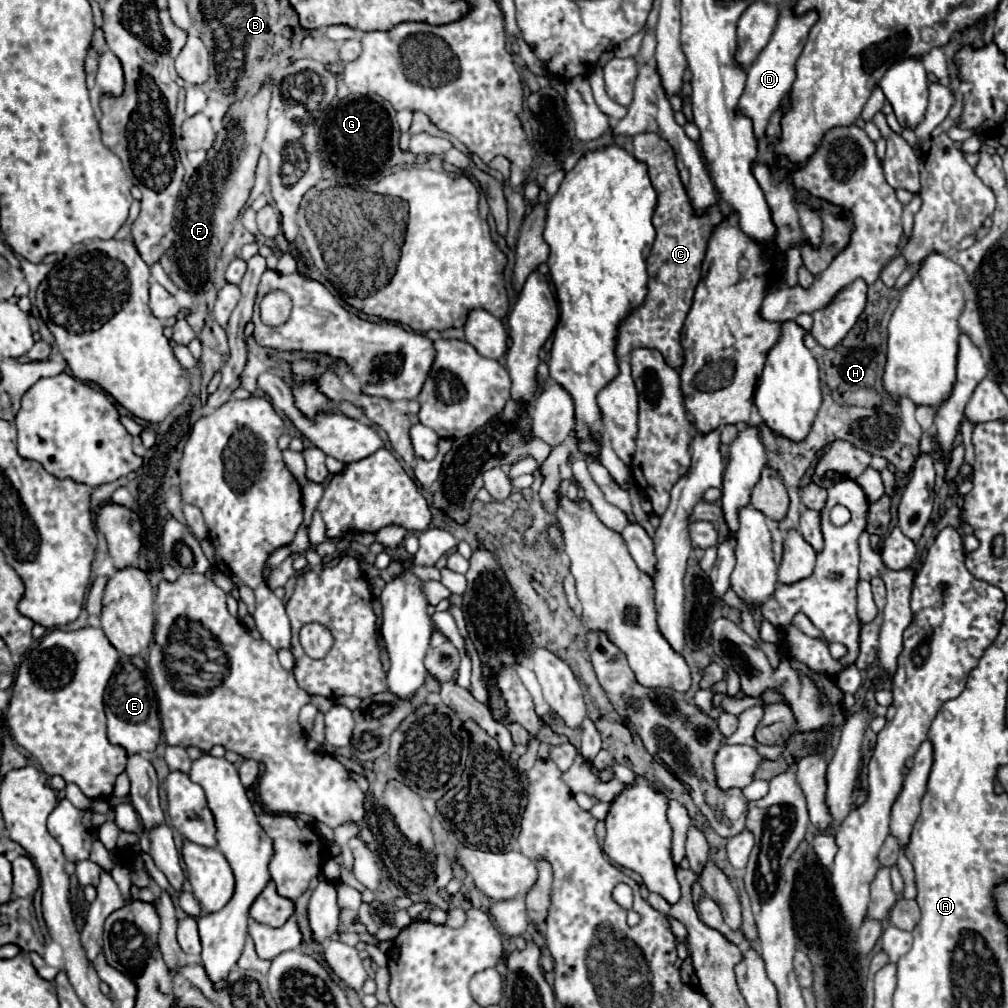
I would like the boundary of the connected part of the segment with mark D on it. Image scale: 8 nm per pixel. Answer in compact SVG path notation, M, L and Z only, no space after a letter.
M786 2L780 10L780 18L778 18L778 26L768 42L768 46L760 52L758 60L746 70L748 76L746 76L746 86L744 86L744 92L740 96L740 104L736 108L736 112L740 112L740 116L748 116L754 124L754 136L756 140L760 140L762 136L766 136L766 126L772 118L772 114L780 108L780 102L782 98L790 92L790 86L796 78L796 72L794 72L794 66L796 66L796 60L806 44L806 38L808 38L808 30L812 28L812 24L818 20L818 14L814 10L802 14L802 16L796 16L792 12L792 2Z

